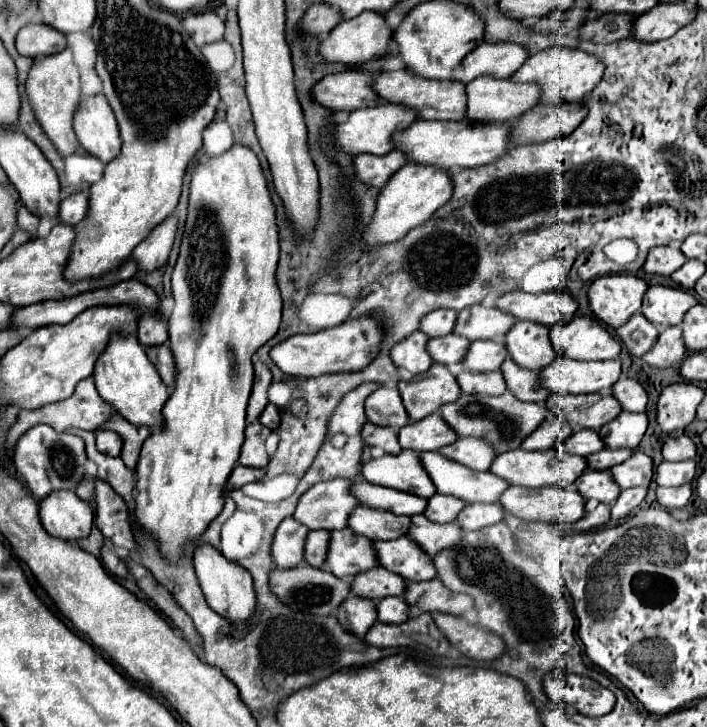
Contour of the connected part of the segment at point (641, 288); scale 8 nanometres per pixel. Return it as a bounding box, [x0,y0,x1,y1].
[589,275,647,329]

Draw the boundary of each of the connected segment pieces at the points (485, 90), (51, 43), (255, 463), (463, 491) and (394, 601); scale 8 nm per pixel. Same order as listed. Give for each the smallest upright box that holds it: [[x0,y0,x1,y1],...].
[[465,75,539,123],[17,23,67,57],[239,421,271,469],[419,453,509,503],[377,597,409,623]]

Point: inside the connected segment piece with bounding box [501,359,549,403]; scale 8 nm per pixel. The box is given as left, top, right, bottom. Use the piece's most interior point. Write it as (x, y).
(523, 384)

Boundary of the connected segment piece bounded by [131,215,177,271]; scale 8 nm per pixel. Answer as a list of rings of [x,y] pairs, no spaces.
[[[171,215],[163,223],[159,223],[149,233],[149,237],[135,247],[131,259],[135,261],[139,271],[155,271],[165,265],[175,239],[175,227],[177,227],[177,219]]]

